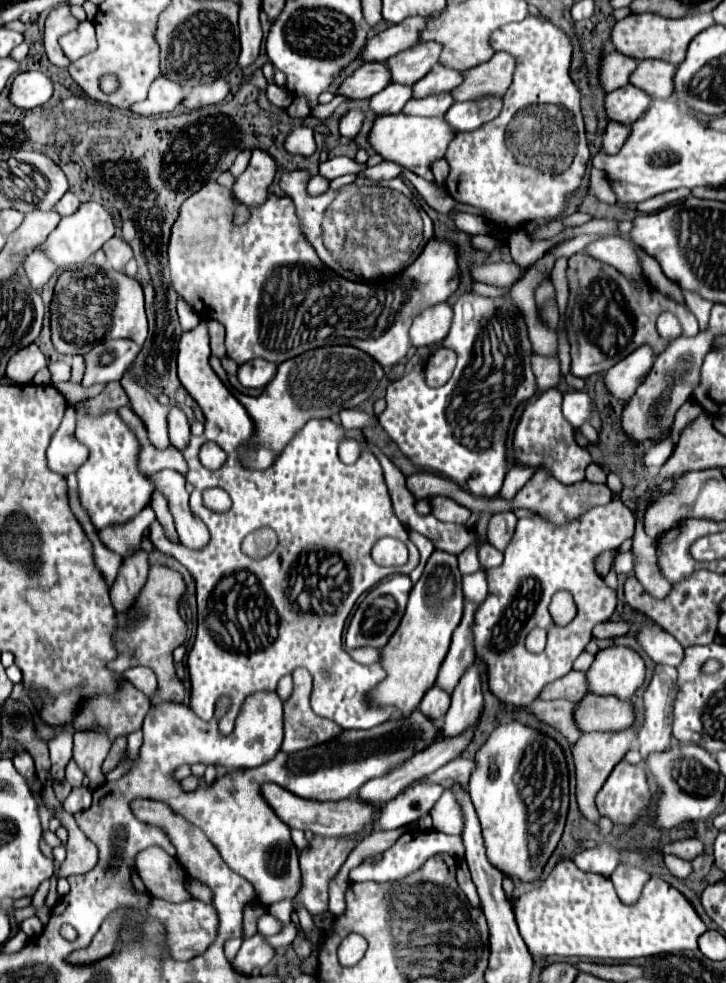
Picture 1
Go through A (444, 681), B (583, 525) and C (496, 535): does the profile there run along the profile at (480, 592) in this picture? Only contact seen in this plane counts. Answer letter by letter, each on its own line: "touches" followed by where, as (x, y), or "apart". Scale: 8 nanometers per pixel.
A: touches (472, 601)
B: touches (487, 587)
C: apart

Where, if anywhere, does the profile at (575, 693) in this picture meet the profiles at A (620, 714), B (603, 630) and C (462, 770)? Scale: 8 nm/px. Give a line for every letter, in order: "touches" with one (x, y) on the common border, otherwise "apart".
A: touches (581, 698)
B: apart
C: apart

